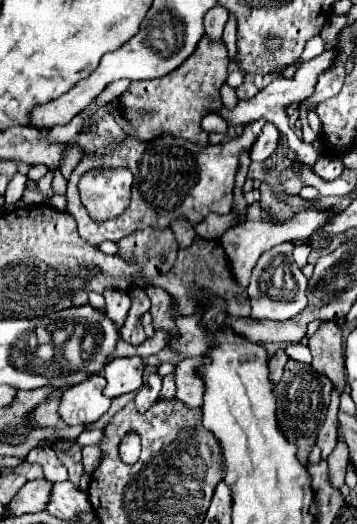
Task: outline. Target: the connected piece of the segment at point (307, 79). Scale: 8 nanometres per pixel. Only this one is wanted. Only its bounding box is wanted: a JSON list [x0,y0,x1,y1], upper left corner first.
[217,49,335,161]

